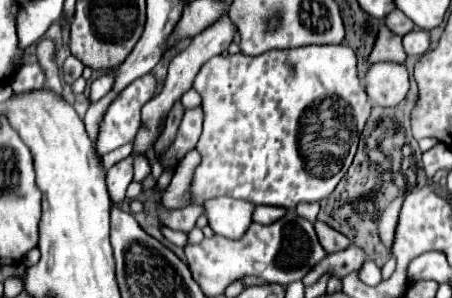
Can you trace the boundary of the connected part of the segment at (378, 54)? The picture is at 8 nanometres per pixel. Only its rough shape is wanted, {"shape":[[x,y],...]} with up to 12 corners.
{"shape":[[380,28],[368,62],[404,64],[402,38]]}

